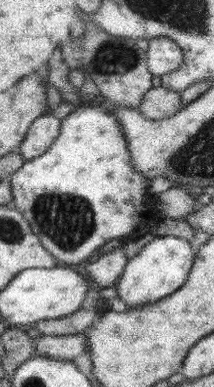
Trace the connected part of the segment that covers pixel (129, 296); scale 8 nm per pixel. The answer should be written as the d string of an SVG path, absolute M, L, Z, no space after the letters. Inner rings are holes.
M152 237L139 253L125 264L117 282L118 296L131 306L156 303L159 299L173 294L187 281L194 263L197 245L177 237Z

